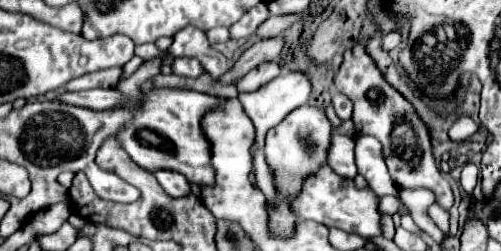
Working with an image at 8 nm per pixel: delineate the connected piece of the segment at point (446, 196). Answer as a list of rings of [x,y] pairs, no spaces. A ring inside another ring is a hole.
[[[355,44],[351,50],[345,52],[341,68],[335,76],[335,84],[339,92],[343,92],[353,102],[353,124],[355,124],[355,136],[375,136],[379,138],[383,146],[383,158],[387,162],[391,180],[401,190],[411,188],[427,188],[435,194],[435,202],[451,210],[453,206],[453,192],[449,182],[441,176],[435,158],[431,154],[431,142],[427,128],[417,118],[413,106],[397,92],[393,90],[377,70],[375,62],[367,56],[365,48]]]

